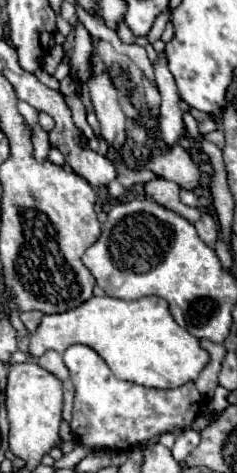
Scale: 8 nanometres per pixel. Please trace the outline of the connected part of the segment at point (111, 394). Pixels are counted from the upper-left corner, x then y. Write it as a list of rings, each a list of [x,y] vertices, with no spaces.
[[[85,344],[69,346],[63,352],[63,362],[75,386],[71,430],[79,440],[79,444],[83,446],[129,450],[133,446],[149,442],[157,434],[165,434],[165,432],[178,434],[182,429],[190,427],[200,412],[201,404],[204,403],[204,396],[197,392],[193,382],[181,388],[153,390],[153,388],[143,388],[139,384],[117,380],[109,372],[105,360]]]

